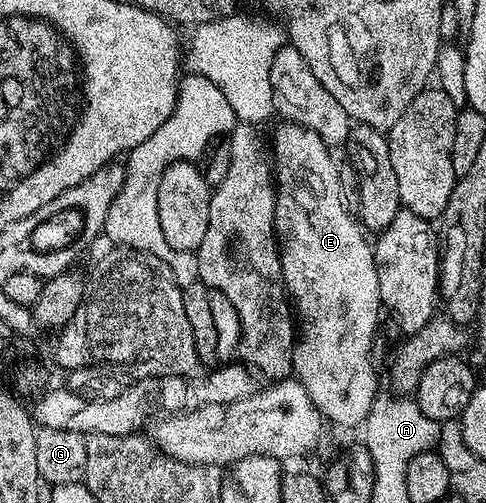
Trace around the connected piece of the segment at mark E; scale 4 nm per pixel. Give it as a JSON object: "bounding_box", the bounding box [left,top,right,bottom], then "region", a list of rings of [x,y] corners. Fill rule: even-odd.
{"bounding_box":[272,124,382,429],"region":[[[282,124],[282,127],[275,132],[274,140],[272,138],[273,174],[276,179],[274,233],[277,235],[278,251],[282,259],[282,282],[286,285],[287,295],[292,299],[293,309],[299,316],[298,331],[290,365],[293,375],[308,392],[309,398],[316,404],[317,410],[321,412],[323,419],[326,419],[331,425],[334,423],[344,428],[356,427],[357,429],[364,424],[369,416],[373,402],[380,390],[376,380],[376,370],[374,368],[376,366],[371,353],[378,334],[382,301],[378,291],[376,264],[374,263],[374,252],[371,243],[368,241],[357,217],[345,208],[344,200],[341,198],[340,172],[338,171],[340,162],[339,159],[334,159],[330,154],[333,154],[331,147],[327,146],[324,140],[320,140],[320,136],[316,136],[316,132],[304,130],[302,127],[293,124]]]}

